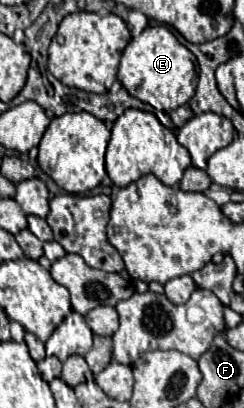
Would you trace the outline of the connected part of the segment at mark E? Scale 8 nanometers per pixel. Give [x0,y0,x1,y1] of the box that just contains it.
[118,26,196,112]

